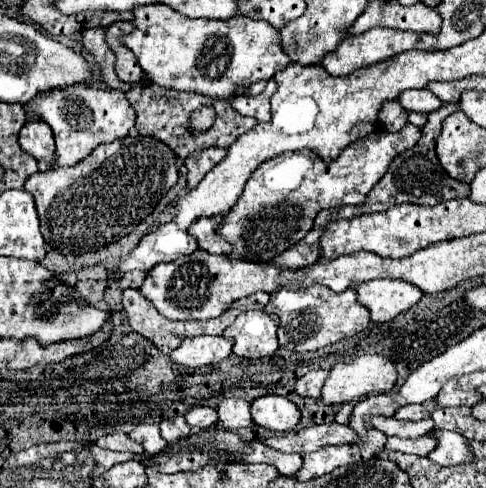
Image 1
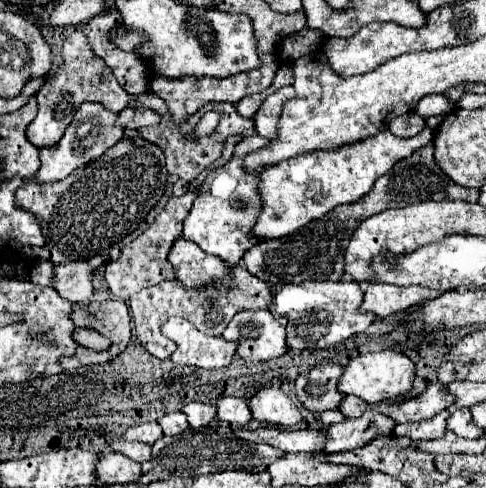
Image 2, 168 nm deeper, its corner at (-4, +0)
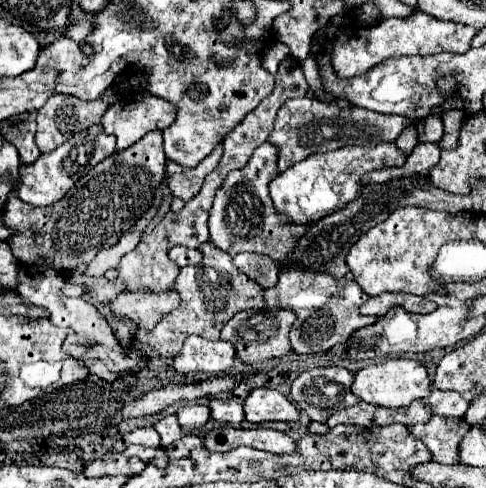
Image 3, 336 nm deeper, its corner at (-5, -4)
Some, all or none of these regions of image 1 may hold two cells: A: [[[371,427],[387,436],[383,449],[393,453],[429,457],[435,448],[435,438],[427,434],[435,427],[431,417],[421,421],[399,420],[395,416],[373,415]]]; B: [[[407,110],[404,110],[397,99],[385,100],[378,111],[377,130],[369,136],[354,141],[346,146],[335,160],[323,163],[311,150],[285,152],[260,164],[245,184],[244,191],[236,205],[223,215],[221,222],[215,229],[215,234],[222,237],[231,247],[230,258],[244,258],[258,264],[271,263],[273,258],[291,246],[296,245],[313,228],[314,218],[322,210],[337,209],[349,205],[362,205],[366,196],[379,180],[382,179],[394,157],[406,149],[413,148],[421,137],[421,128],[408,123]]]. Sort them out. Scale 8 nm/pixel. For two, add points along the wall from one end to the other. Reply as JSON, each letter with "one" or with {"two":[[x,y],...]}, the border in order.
{"A":{"two":[[426,432],[424,435],[413,438],[387,437]]},"B":{"two":[[407,123],[396,131],[387,131],[379,127]]}}

